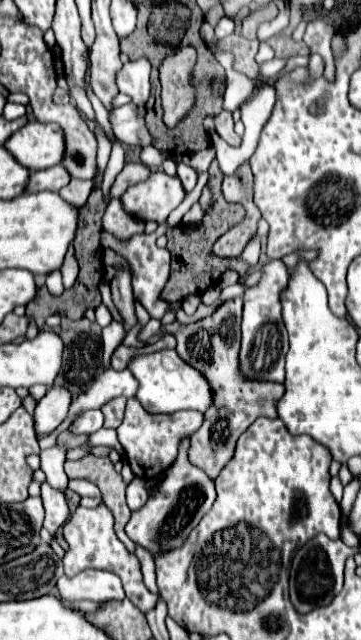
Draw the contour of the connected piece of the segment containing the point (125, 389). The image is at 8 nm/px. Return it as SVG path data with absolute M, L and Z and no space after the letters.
M107 369L103 371L85 391L73 397L67 419L59 425L51 434L39 440L41 450L53 447L61 431L65 431L71 421L75 421L83 411L89 409L101 409L105 403L109 403L115 397L133 397L137 391L137 379L129 373L129 369L115 371Z

